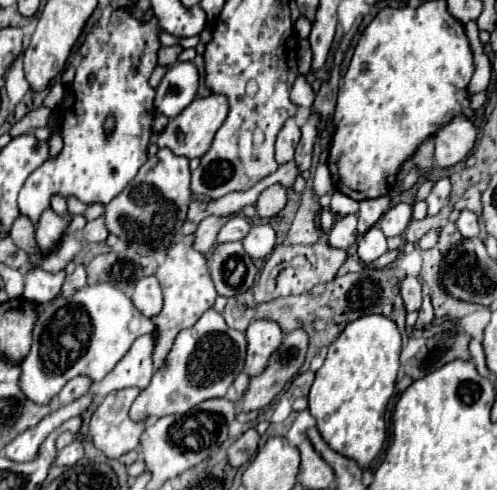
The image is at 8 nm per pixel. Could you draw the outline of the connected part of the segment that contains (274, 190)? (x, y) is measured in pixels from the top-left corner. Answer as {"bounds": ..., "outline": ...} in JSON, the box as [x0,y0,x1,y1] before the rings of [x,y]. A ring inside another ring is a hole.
{"bounds":[256,184,286,218],"outline":[[[274,184],[260,194],[256,202],[256,212],[262,218],[272,218],[284,208],[284,204],[286,204],[286,188],[282,188],[280,184]]]}

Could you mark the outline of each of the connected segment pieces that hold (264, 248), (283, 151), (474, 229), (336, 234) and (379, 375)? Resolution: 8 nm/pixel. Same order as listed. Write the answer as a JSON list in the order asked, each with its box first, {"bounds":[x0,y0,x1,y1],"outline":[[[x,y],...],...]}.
[{"bounds":[242,224,276,258],"outline":[[[254,224],[246,234],[246,238],[242,240],[242,244],[246,254],[250,254],[250,258],[264,258],[272,252],[276,244],[274,228],[270,224]]]},{"bounds":[276,118,300,164],"outline":[[[288,118],[276,140],[276,162],[286,164],[294,160],[294,150],[298,142],[300,142],[300,126],[296,124],[294,118]]]},{"bounds":[456,210,478,238],"outline":[[[462,210],[460,218],[456,220],[456,226],[464,238],[476,238],[478,236],[478,218],[470,210]]]},{"bounds":[328,214,358,250],"outline":[[[354,214],[350,216],[342,216],[334,222],[332,230],[328,232],[328,242],[330,246],[334,248],[340,248],[340,250],[348,250],[354,242],[356,242],[356,224],[358,224],[358,218]]]},{"bounds":[310,314,400,468],"outline":[[[368,314],[354,322],[350,322],[338,340],[334,340],[328,348],[328,356],[322,364],[322,368],[316,372],[316,380],[310,388],[310,414],[316,418],[316,426],[322,434],[322,438],[328,442],[332,450],[336,450],[342,456],[348,456],[356,460],[362,468],[366,468],[376,454],[380,452],[384,438],[386,438],[386,406],[390,396],[394,394],[396,374],[398,374],[398,358],[400,358],[400,332],[396,324],[380,314]]]}]

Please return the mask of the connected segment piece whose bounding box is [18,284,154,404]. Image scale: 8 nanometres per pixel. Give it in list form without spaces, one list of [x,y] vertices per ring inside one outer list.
[[[112,284],[86,286],[70,298],[58,296],[34,326],[32,350],[20,364],[20,390],[32,402],[48,404],[74,376],[84,374],[92,380],[102,380],[124,358],[132,342],[152,330],[152,320]]]

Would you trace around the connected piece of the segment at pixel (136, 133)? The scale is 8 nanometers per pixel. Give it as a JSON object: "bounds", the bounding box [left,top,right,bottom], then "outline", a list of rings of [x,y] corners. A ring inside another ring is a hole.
{"bounds":[18,6,160,226],"outline":[[[132,6],[112,10],[106,28],[96,22],[88,30],[86,40],[78,48],[80,62],[76,78],[56,108],[64,148],[56,158],[48,158],[34,170],[18,194],[20,214],[30,218],[34,226],[42,210],[50,208],[50,200],[56,194],[62,198],[74,196],[82,204],[108,204],[130,184],[138,168],[148,160],[146,150],[154,118],[154,88],[148,78],[158,64],[160,48],[158,22],[154,22],[154,16],[148,22],[136,18]],[[90,74],[96,76],[92,86],[88,84]],[[108,116],[114,116],[114,130],[110,134],[102,130],[102,122]]]}

